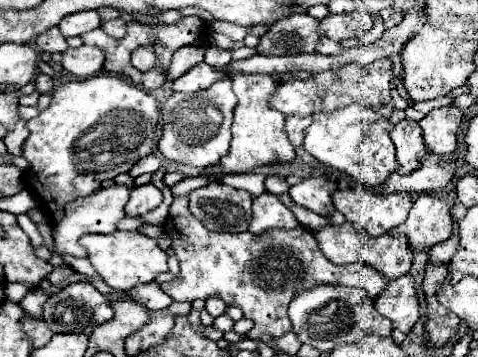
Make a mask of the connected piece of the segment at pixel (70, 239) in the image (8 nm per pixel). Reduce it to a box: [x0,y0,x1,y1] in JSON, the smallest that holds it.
[54,184,132,258]

